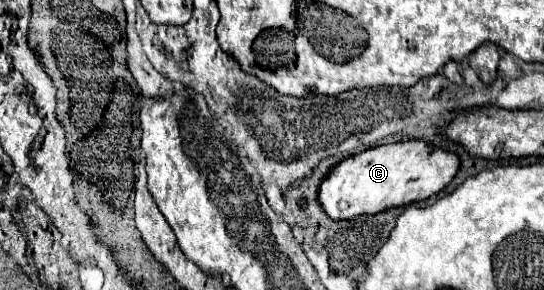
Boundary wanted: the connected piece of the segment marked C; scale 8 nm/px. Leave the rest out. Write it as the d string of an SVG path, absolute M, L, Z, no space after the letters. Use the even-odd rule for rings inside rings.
M407 140L377 146L339 162L323 180L319 202L335 220L349 220L361 214L377 214L395 206L407 206L439 194L457 174L459 156L453 150L437 148L423 140Z

